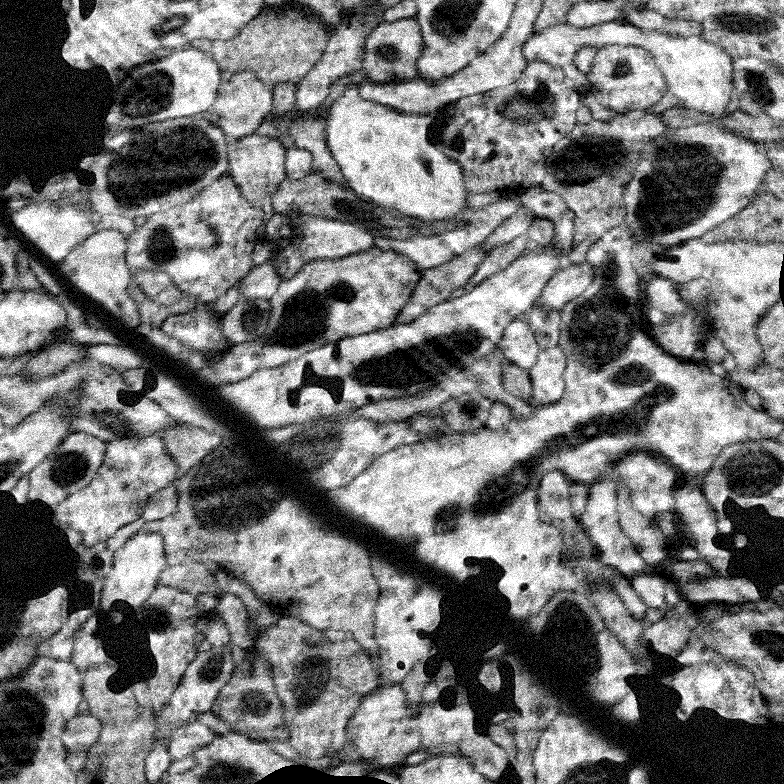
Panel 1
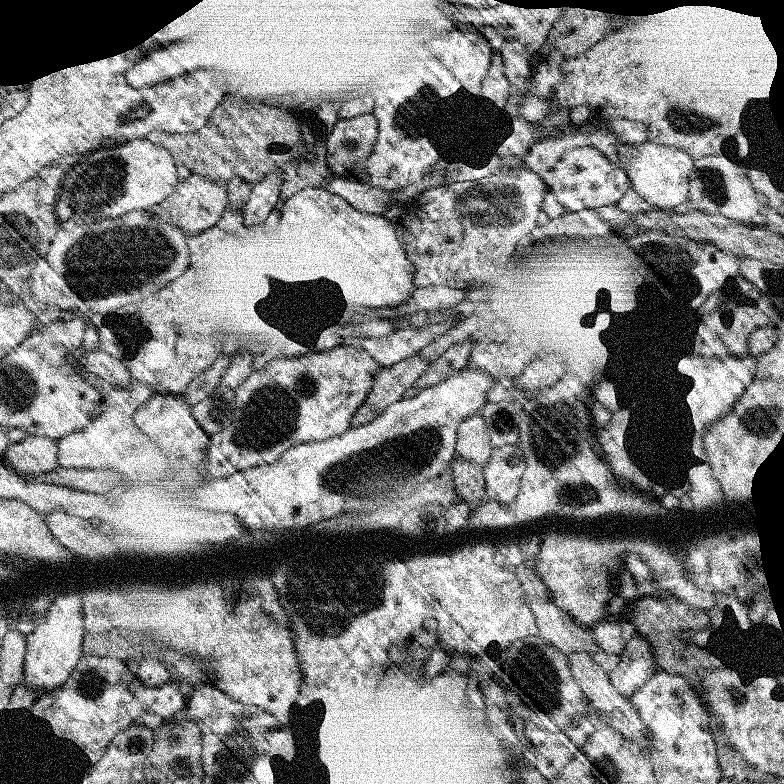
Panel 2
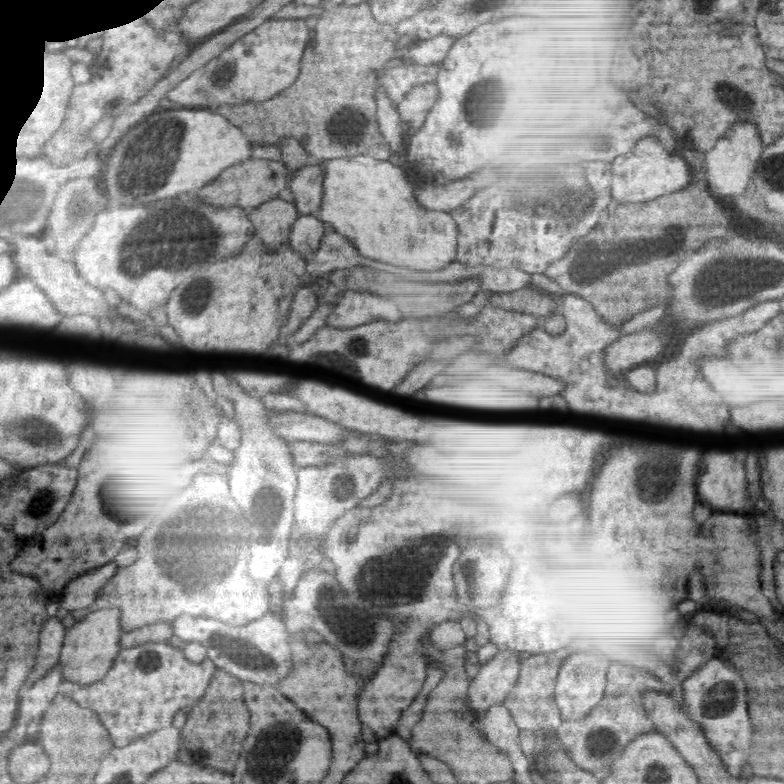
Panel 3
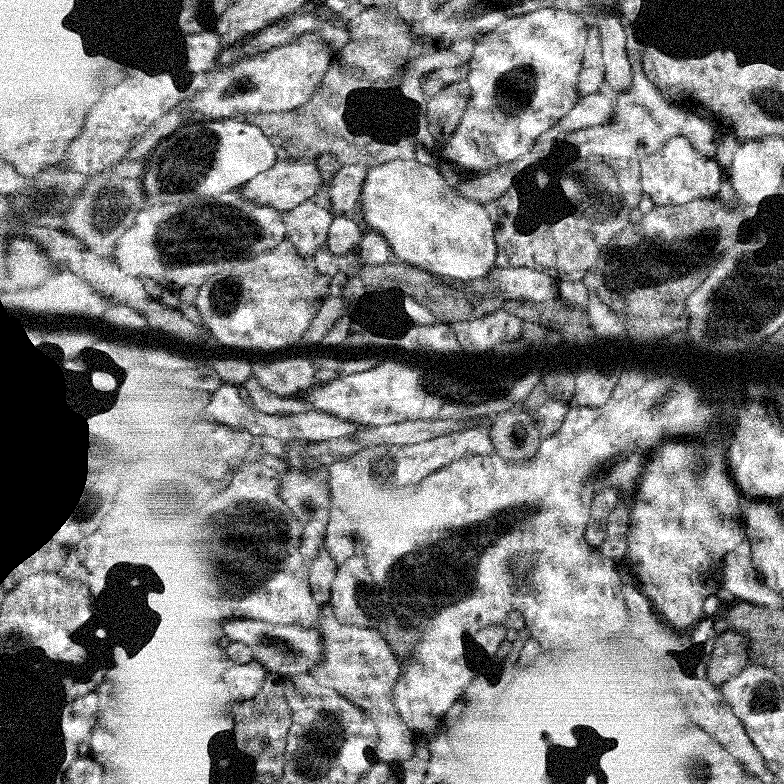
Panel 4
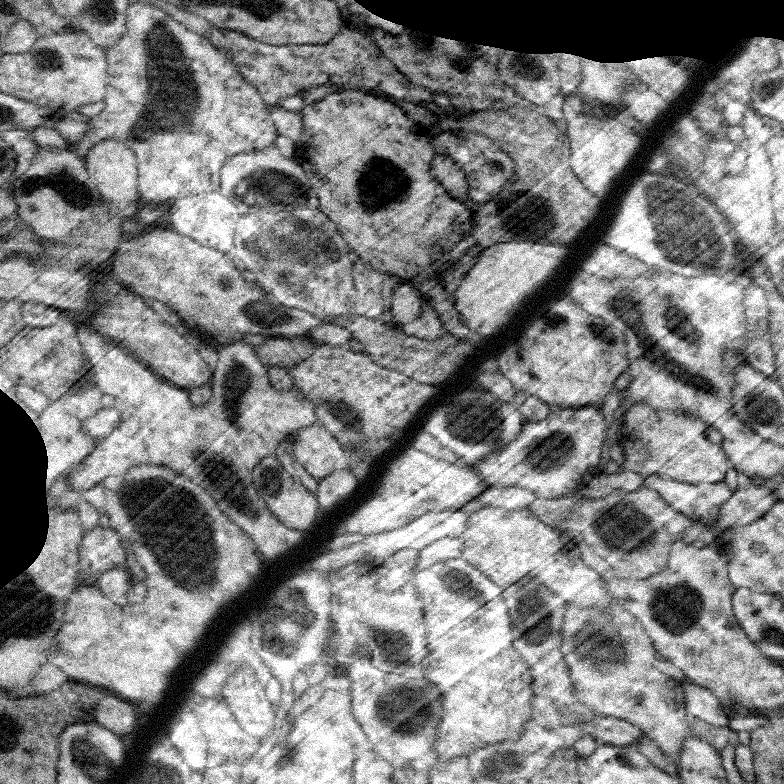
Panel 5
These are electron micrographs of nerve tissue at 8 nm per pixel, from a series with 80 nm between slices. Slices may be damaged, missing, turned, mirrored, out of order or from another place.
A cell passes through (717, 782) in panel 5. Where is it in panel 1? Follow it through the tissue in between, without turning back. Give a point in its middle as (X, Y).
(136, 566)

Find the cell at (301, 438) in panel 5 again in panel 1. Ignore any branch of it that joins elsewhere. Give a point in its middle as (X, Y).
(519, 347)

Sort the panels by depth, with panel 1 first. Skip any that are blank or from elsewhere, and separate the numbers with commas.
1, 2, 4, 3, 5

